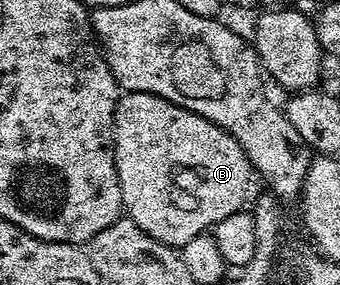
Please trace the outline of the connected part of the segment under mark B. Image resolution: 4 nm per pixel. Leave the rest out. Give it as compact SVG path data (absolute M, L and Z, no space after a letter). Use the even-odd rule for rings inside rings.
M126 92L119 95L118 105L114 111L114 165L118 171L125 215L132 222L136 222L136 226L140 226L140 230L144 230L144 234L156 238L156 242L167 244L169 248L175 250L181 250L185 244L192 242L192 238L213 229L214 225L219 224L224 218L228 218L228 214L243 211L245 204L242 203L246 200L246 191L250 188L250 176L252 177L250 159L246 157L246 151L238 145L234 136L220 126L216 126L208 118L204 118L192 110L184 110L156 94L147 92Z

